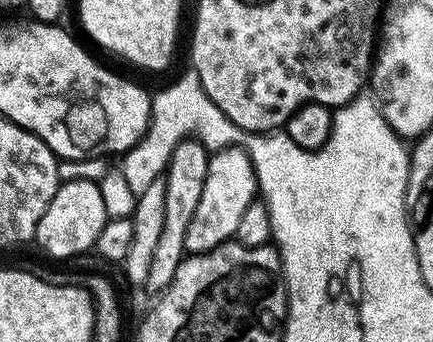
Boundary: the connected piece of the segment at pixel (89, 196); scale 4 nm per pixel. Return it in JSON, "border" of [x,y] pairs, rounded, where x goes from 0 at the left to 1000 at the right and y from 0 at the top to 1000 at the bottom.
{"border":[[[210,526],[141,532],[85,658],[83,716],[95,716],[118,751],[152,760],[212,734],[222,722],[229,678],[238,678],[247,646],[242,579],[233,570],[233,550]]]}

